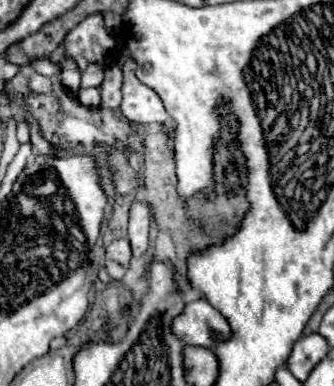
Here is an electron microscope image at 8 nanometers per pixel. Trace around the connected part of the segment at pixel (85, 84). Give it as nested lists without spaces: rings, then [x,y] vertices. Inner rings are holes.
[[[89,67],[83,77],[81,77],[81,87],[83,89],[89,89],[89,87],[99,87],[103,81],[103,67],[97,69],[97,67]]]

